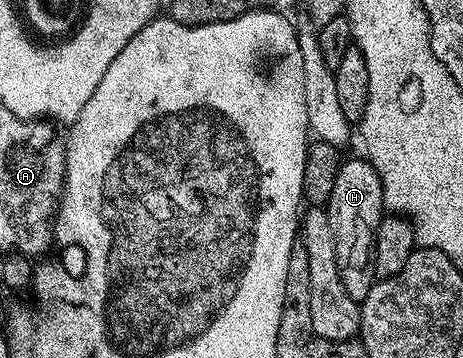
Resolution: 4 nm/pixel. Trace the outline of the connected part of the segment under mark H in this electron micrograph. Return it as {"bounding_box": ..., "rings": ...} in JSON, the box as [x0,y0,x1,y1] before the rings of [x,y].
{"bounding_box":[328,159,384,302],"rings":[[[343,159],[340,170],[336,176],[336,183],[332,186],[328,211],[332,230],[336,238],[336,254],[338,255],[338,268],[340,278],[344,282],[344,288],[353,300],[361,302],[368,298],[368,290],[376,283],[374,274],[374,244],[377,238],[378,228],[384,217],[384,205],[382,203],[382,178],[369,159],[362,160]]]}

